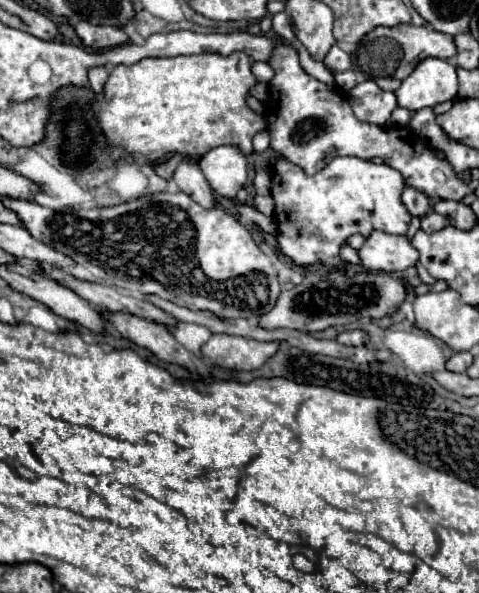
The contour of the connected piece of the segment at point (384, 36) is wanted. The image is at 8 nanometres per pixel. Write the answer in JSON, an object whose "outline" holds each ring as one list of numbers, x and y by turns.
{"outline":[[398,25,398,27,376,27,362,37,358,43,354,65,366,75,366,79,376,81,376,85,384,91,396,91,400,83,414,71,414,67,428,57,452,59,456,55,456,45,450,35,434,31,432,27,414,27,414,25]]}

